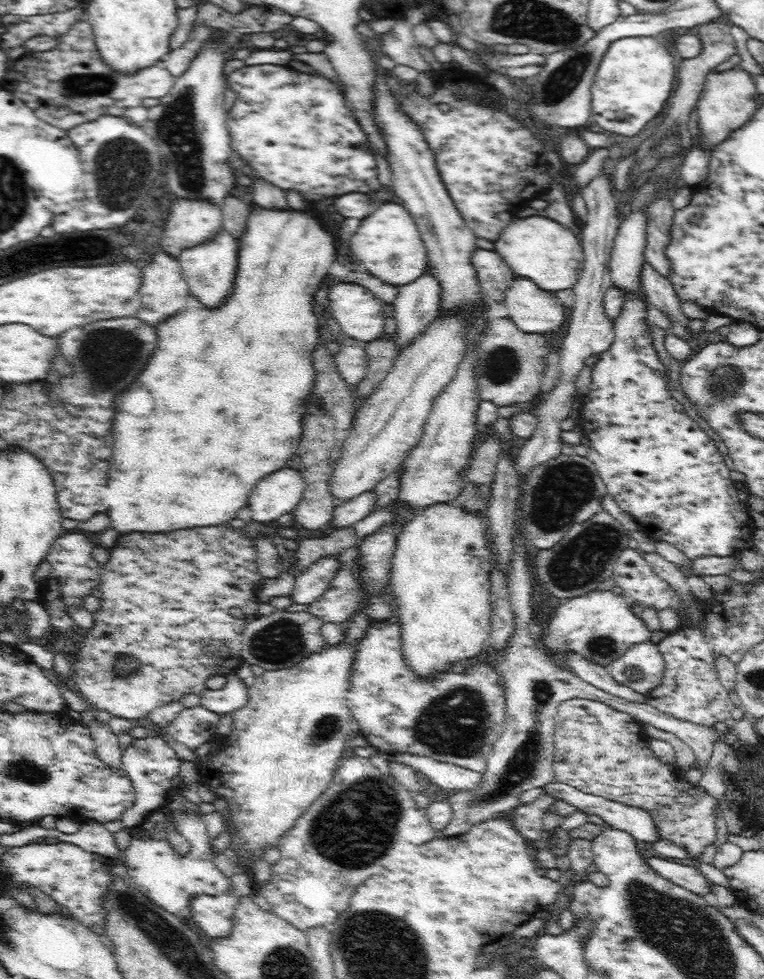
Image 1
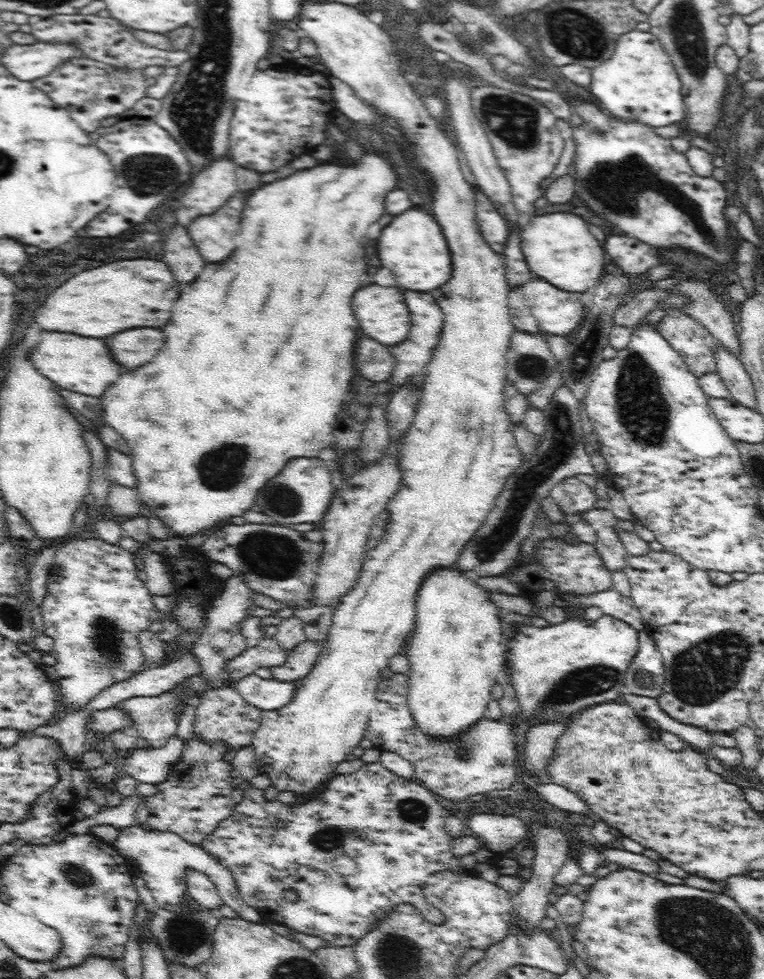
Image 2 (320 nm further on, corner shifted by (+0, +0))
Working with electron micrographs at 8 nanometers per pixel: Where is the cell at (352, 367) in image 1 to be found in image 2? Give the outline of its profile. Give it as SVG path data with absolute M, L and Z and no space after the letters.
M362 338L355 352L355 360L358 360L356 367L363 379L376 382L389 380L396 366L396 357L388 346L373 338Z

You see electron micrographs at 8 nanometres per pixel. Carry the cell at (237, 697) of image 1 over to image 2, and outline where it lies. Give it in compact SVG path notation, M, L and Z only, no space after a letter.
M254 674L241 678L234 688L246 702L264 711L279 709L292 700L296 686L291 682L280 682L278 679L264 679Z

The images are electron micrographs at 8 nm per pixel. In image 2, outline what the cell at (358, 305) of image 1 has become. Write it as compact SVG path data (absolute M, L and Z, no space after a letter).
M372 284L372 286L360 288L352 300L352 310L360 322L362 332L388 347L400 344L409 335L408 312L404 312L405 302L400 300L400 296L402 296L402 290L396 286L384 288L384 286Z

